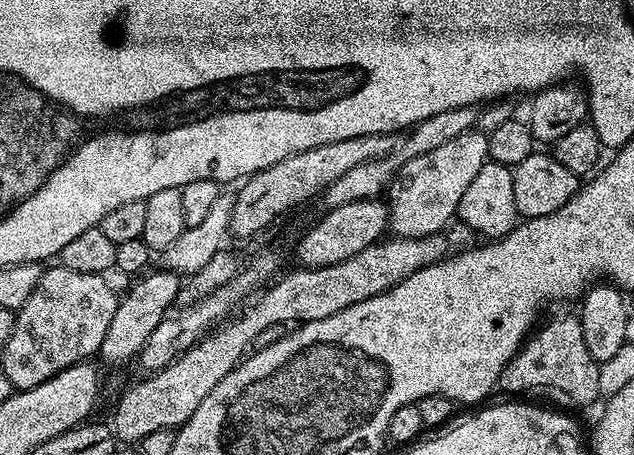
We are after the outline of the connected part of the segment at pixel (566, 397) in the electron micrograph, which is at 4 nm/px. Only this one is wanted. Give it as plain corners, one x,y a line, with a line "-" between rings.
578,314
555,315
545,323
532,330
523,348
511,358
509,365
505,365
499,378
499,387
507,390
511,397
526,396
523,395
526,391
548,391
552,399
550,402
563,409
587,407
590,403
600,402
600,364
589,357
589,348
585,346
585,333
581,333

